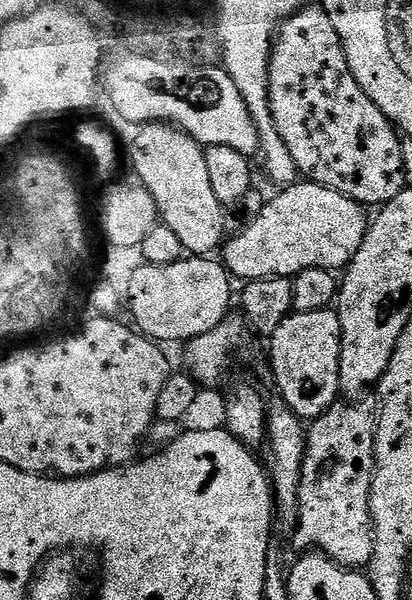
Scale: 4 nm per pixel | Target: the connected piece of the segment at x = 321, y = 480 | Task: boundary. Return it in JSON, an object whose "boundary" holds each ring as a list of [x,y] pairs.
{"boundary":[[[337,404],[307,427],[300,481],[300,521],[294,531],[300,552],[319,552],[349,570],[367,568],[374,556],[372,481],[376,475],[377,415],[364,404]]]}

